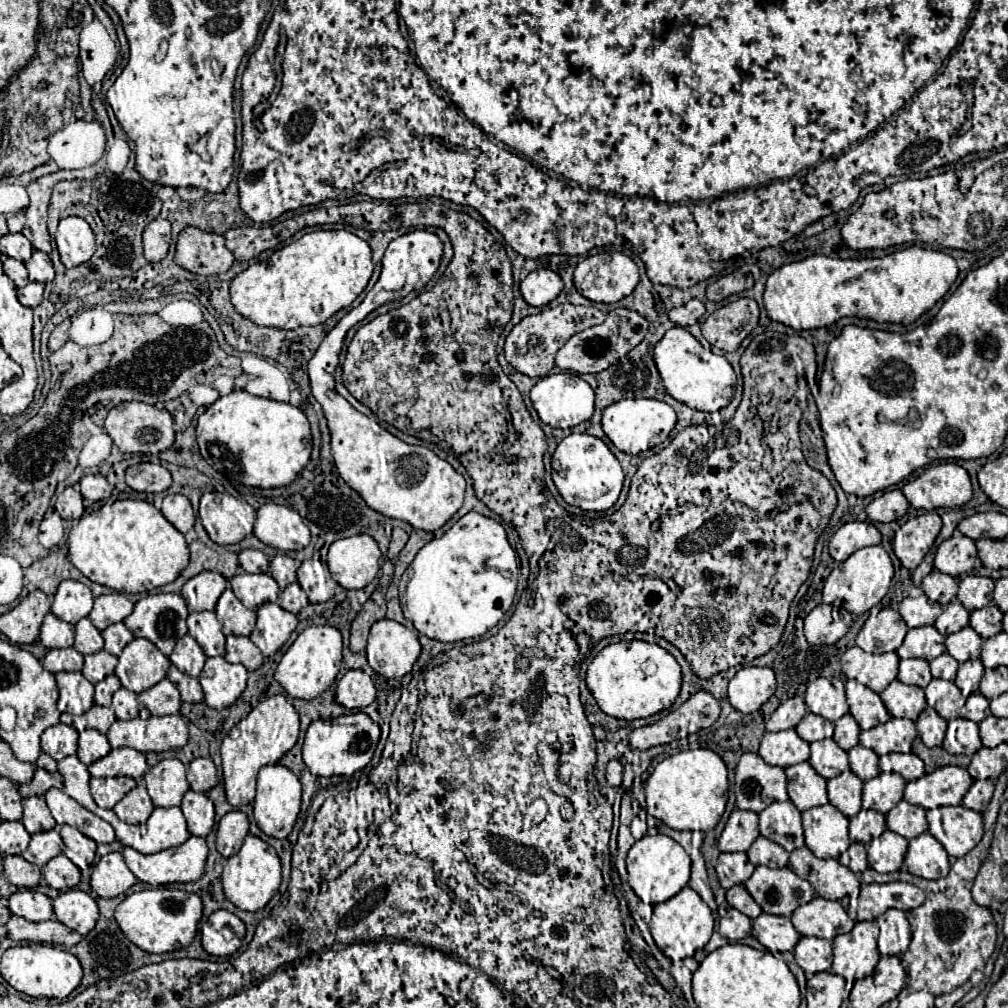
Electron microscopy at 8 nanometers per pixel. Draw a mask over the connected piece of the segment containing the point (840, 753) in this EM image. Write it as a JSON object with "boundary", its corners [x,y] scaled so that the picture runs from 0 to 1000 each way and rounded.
{"boundary":[[[816,733],[816,735],[805,737],[803,757],[818,773],[830,771],[832,767],[842,763],[840,747],[826,733]]]}

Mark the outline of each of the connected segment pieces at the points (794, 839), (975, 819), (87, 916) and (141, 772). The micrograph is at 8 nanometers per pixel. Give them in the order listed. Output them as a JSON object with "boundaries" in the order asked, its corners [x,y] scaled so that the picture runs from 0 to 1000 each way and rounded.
{"boundaries":[[[[765,797],[753,807],[753,824],[783,846],[797,838],[795,805],[785,797]]],[[[955,799],[920,805],[922,826],[938,840],[941,850],[959,848],[975,830],[975,811]]],[[[80,882],[59,886],[53,892],[53,904],[63,918],[74,922],[78,928],[86,928],[94,920],[94,914],[98,910],[94,892]]],[[[110,743],[108,749],[88,759],[88,767],[92,771],[130,771],[140,775],[146,767],[148,759],[142,747],[134,747],[134,743]]]]}

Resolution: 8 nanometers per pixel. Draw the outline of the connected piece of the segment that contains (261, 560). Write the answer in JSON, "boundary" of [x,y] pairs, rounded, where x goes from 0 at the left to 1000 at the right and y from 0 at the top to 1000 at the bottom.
{"boundary":[[[241,545],[235,553],[237,553],[237,561],[245,568],[265,568],[267,564],[265,553],[255,545]]]}

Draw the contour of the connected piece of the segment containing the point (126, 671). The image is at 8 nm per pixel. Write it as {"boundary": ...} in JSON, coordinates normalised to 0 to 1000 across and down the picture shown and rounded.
{"boundary":[[[132,634],[118,650],[114,670],[124,684],[140,688],[164,674],[168,658],[168,652],[164,652],[150,636]]]}

